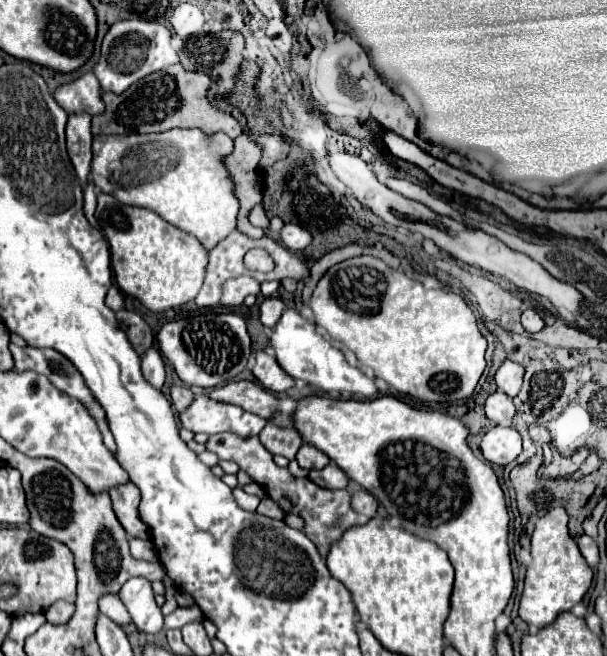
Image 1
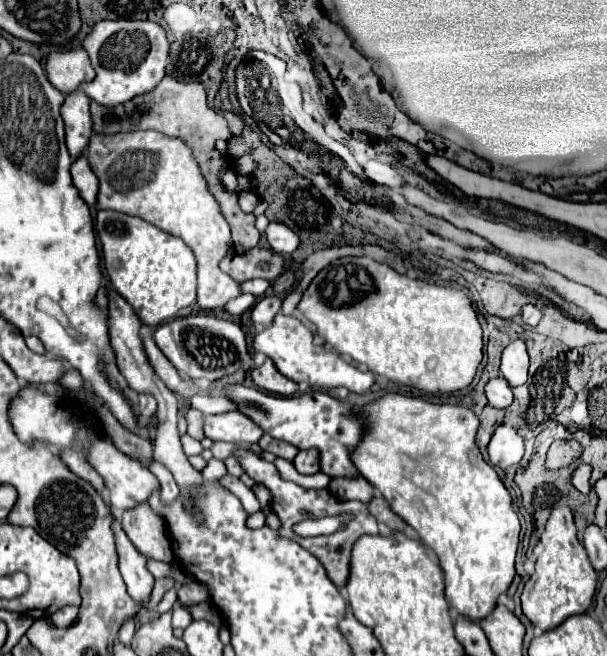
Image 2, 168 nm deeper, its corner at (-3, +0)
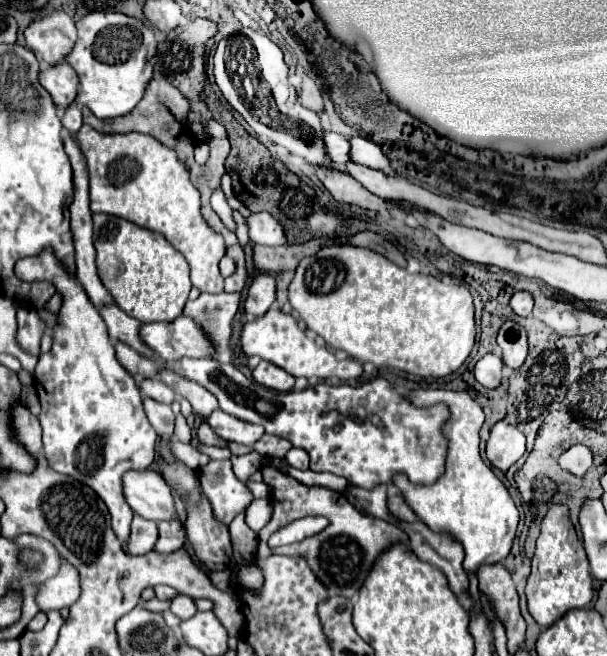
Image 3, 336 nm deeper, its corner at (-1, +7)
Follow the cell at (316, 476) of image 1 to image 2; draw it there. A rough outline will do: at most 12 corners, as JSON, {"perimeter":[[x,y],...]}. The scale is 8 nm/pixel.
{"perimeter":[[331,479],[329,491],[341,501],[373,499],[365,479]]}

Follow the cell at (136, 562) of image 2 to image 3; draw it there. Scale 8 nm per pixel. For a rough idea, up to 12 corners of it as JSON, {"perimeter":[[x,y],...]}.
{"perimeter":[[51,252],[63,294],[39,356],[45,458],[97,492],[127,552],[121,476],[159,436],[103,318]]}

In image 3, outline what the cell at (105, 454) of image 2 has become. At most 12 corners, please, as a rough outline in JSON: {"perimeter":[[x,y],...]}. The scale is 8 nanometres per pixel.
{"perimeter":[[127,470],[123,496],[133,512],[177,518],[171,488],[155,470]]}

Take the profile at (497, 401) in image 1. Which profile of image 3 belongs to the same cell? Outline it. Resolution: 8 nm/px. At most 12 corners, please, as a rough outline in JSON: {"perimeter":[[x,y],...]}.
{"perimeter":[[487,354],[475,364],[477,382],[489,390],[501,384],[503,360]]}

